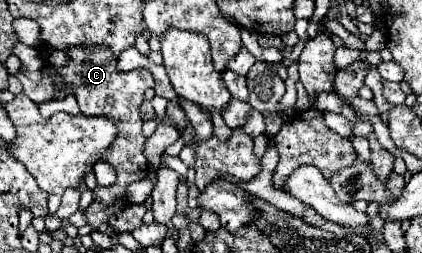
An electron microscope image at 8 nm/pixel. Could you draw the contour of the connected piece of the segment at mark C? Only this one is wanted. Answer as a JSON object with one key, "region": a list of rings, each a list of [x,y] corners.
{"region":[[[71,47],[67,49],[67,65],[53,71],[55,75],[63,77],[65,83],[65,95],[73,95],[79,103],[81,115],[103,115],[111,119],[117,125],[117,139],[111,147],[103,151],[103,161],[113,165],[117,171],[117,180],[114,186],[99,187],[93,190],[95,199],[103,201],[105,205],[113,203],[119,195],[125,195],[125,185],[133,181],[141,181],[147,177],[147,159],[143,155],[145,137],[141,135],[143,119],[139,115],[139,105],[143,103],[143,93],[153,87],[153,75],[149,69],[137,69],[137,71],[119,71],[115,53],[107,47]]]}

